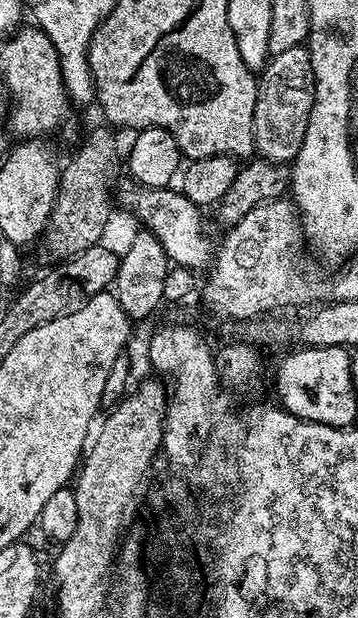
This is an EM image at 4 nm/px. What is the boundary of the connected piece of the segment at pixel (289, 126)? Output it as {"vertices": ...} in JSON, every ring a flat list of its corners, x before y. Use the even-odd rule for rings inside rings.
{"vertices":[[304,45,287,48,287,52,272,55,260,71,253,121,253,148,260,157,278,164,292,163,299,148,313,107,313,69,308,49]]}

